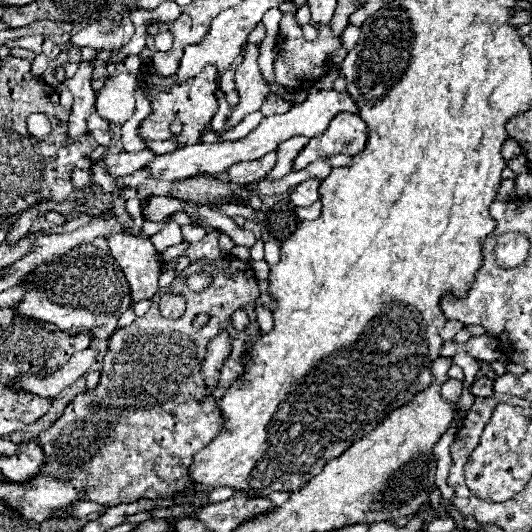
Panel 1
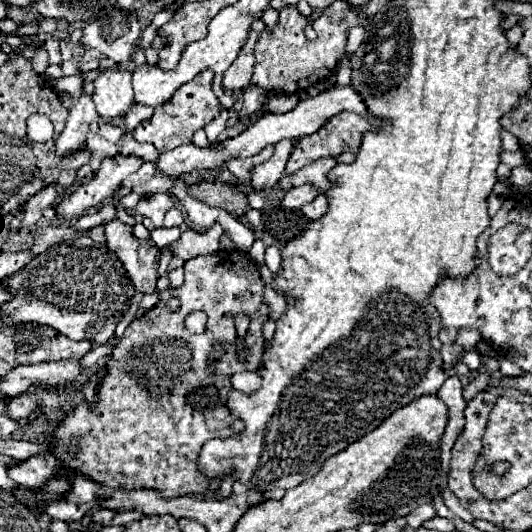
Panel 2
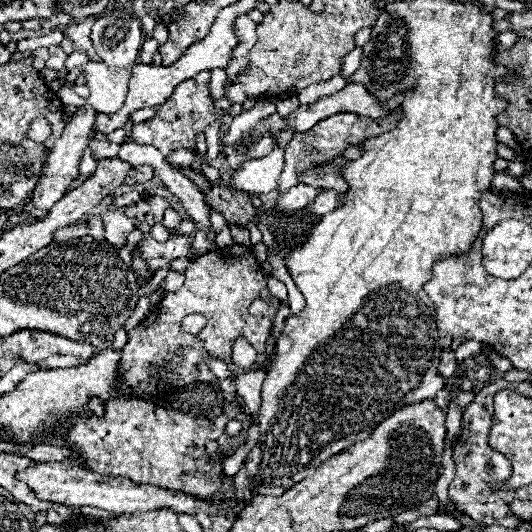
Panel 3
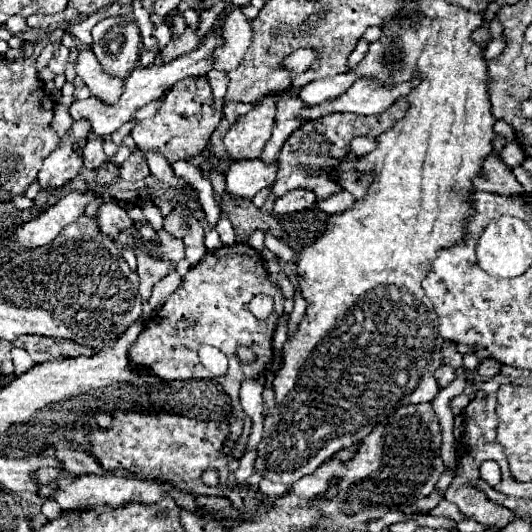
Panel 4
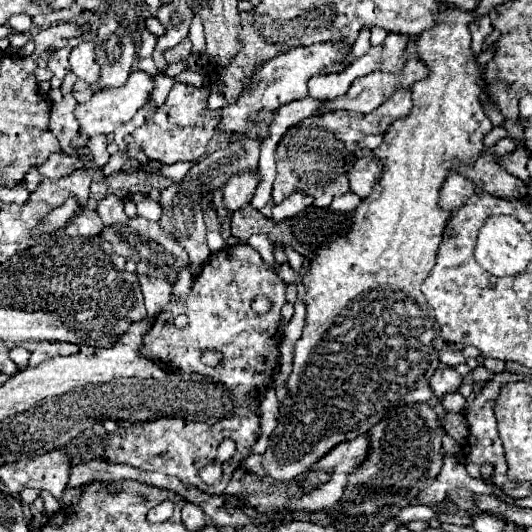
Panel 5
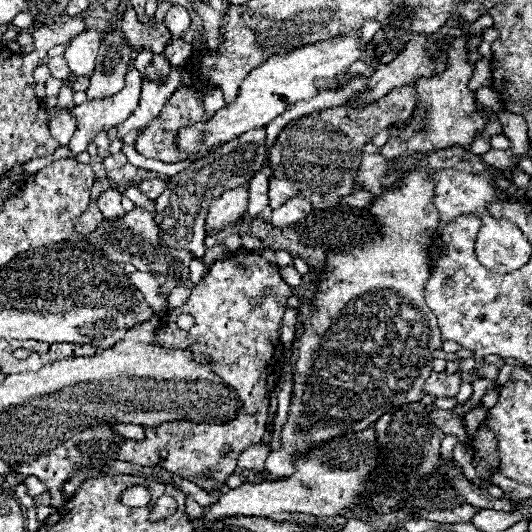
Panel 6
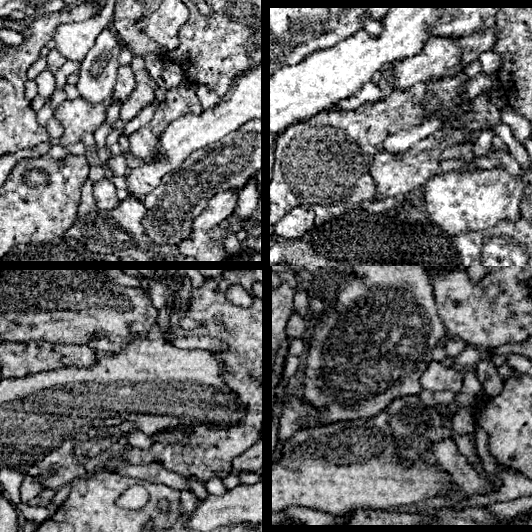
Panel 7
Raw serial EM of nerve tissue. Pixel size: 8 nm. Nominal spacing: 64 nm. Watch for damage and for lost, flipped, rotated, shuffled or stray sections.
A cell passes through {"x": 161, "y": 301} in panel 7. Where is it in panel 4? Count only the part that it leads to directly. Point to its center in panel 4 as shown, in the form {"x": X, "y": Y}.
{"x": 157, "y": 252}

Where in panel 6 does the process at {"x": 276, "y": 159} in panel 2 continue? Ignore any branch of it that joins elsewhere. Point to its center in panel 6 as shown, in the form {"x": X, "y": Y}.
{"x": 234, "y": 203}

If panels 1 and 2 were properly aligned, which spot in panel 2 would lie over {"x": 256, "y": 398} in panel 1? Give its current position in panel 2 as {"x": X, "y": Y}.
{"x": 256, "y": 398}

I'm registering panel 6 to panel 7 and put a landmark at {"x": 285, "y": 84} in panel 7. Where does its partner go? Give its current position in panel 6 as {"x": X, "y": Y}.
{"x": 282, "y": 76}

